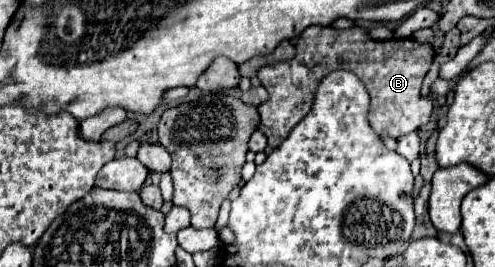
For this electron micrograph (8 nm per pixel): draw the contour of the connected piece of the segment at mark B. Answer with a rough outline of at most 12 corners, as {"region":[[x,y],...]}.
{"region":[[307,27],[295,59],[259,69],[271,147],[309,113],[329,71],[371,95],[369,123],[399,139],[425,125],[433,47],[363,27]]}

